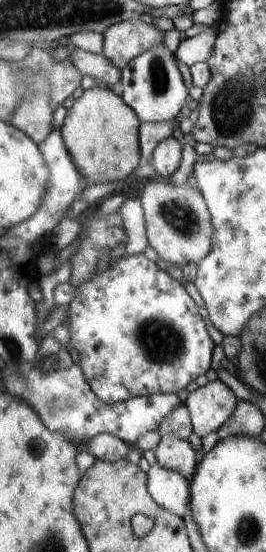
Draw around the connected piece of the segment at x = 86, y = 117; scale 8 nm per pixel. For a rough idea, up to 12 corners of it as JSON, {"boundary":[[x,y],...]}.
{"boundary":[[81,90],[61,133],[92,184],[132,185],[139,117],[118,90]]}

